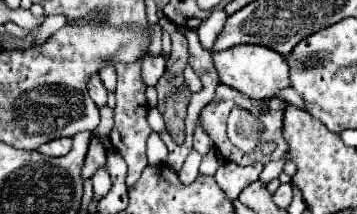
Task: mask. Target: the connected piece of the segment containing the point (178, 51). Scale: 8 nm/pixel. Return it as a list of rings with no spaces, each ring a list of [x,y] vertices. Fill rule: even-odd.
[[[160,18],[158,22],[162,30],[168,30],[172,36],[172,52],[166,60],[166,72],[160,78],[156,90],[158,90],[158,110],[162,112],[166,120],[166,130],[172,136],[176,144],[184,142],[184,120],[186,120],[186,108],[190,100],[190,90],[184,84],[184,68],[188,64],[188,42],[182,32],[176,30],[168,18]]]

